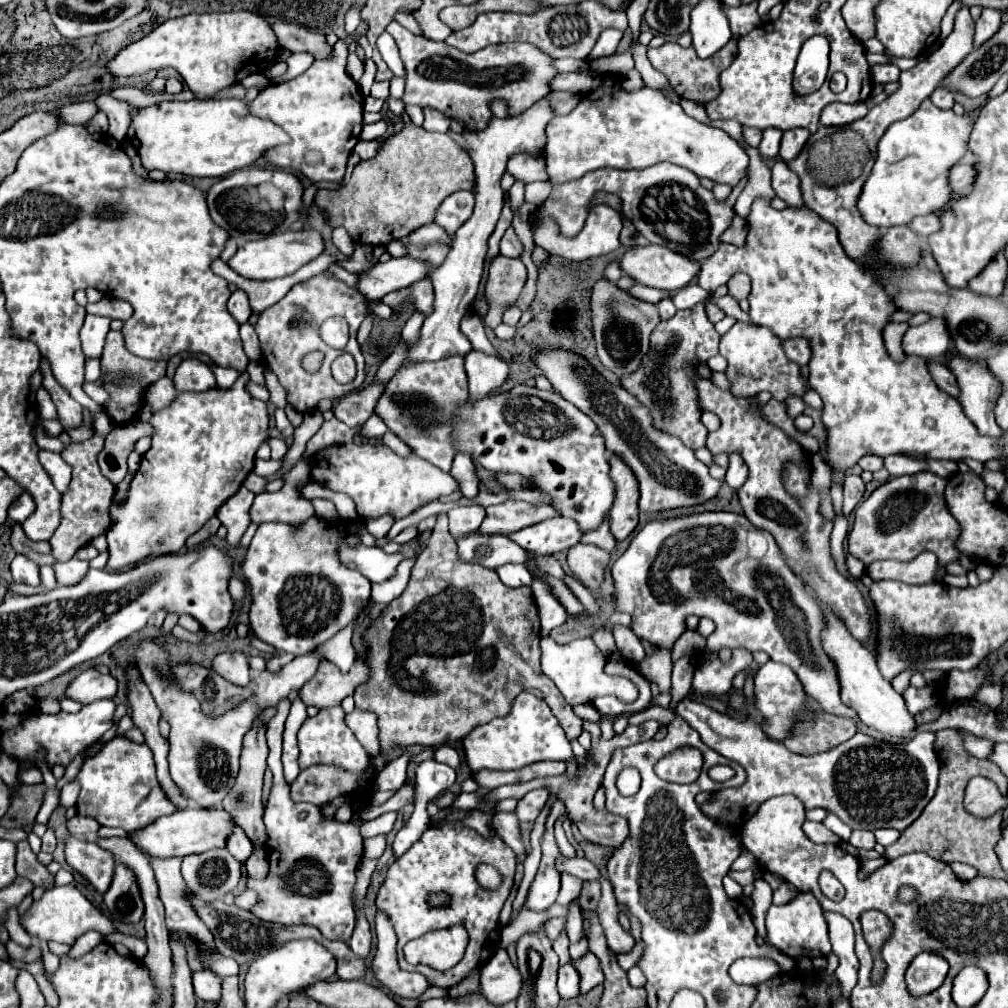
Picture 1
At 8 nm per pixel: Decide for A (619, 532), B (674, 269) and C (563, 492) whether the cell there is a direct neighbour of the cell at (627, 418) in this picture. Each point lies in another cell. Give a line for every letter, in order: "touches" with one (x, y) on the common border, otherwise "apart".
A: touches (631, 472)
B: apart
C: touches (586, 415)

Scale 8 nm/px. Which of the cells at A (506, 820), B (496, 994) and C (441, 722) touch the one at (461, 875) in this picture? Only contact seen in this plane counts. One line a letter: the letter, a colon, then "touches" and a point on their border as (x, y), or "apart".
A: touches (504, 842)
B: touches (489, 957)
C: apart

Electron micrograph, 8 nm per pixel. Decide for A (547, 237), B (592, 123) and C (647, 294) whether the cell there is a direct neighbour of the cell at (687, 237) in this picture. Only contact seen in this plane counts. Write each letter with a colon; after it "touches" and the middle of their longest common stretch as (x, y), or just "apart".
A: touches (559, 228)
B: touches (629, 169)
C: apart

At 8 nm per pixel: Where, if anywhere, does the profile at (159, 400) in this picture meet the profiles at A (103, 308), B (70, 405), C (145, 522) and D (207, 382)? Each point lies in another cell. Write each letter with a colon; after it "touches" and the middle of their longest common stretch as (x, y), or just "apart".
A: apart
B: apart
C: touches (166, 407)
D: touches (174, 386)

